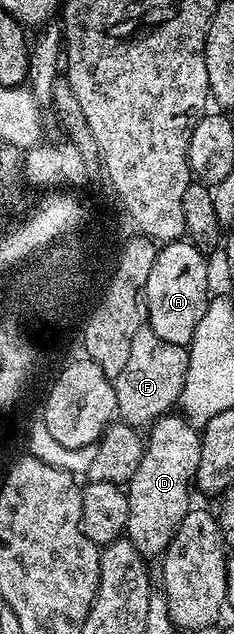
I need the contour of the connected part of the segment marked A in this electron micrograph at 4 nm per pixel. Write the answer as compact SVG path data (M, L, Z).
M189 241L164 244L158 250L155 265L151 265L151 273L147 276L147 326L163 337L163 341L171 341L171 345L185 347L191 342L195 327L202 320L210 301L209 267L201 255L204 255L202 248Z

